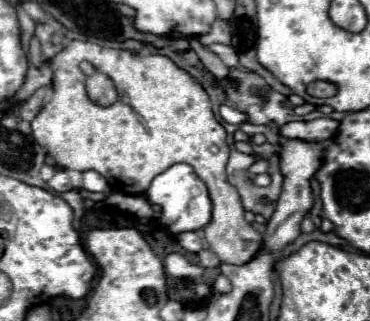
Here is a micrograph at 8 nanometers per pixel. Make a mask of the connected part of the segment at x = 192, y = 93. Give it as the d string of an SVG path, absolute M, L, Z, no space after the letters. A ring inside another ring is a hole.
M72 41L64 47L52 61L50 69L54 73L52 85L52 99L42 107L42 111L32 121L34 139L48 155L54 157L58 167L74 169L74 171L98 171L112 189L120 193L142 195L150 187L150 181L164 173L174 163L188 163L194 167L196 175L206 183L212 199L212 221L204 229L204 237L210 249L218 255L222 263L230 265L244 265L250 263L258 251L262 249L262 235L244 221L244 207L240 201L238 191L226 179L226 163L228 163L228 145L226 145L226 131L218 123L212 113L210 99L200 83L196 83L186 71L178 69L168 57L154 55L154 57L138 57L132 51L118 51L100 47L90 41ZM90 61L98 71L112 77L120 99L110 107L100 107L92 103L84 89L84 73L80 71L80 63Z

